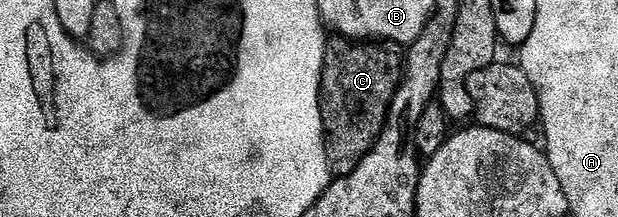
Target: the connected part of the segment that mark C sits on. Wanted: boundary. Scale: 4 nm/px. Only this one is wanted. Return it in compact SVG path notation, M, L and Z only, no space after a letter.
M335 37L326 44L323 53L323 72L319 82L319 108L323 122L323 137L327 140L327 164L331 167L332 176L346 177L354 173L357 165L375 148L379 135L387 120L393 97L403 80L405 62L398 50L387 45L368 45L363 41L352 41Z

